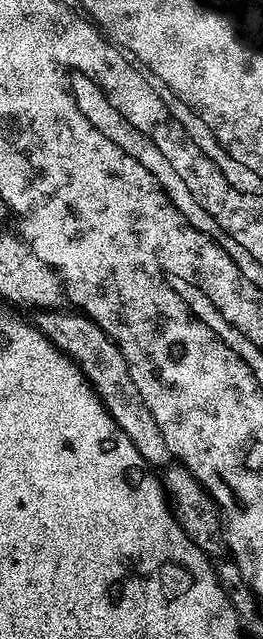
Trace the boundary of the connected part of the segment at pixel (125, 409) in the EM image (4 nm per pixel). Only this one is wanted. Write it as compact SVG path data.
M41 311L36 314L35 325L46 339L77 365L90 388L97 394L106 411L118 429L131 439L135 451L144 459L146 466L161 467L170 460L169 449L163 443L163 431L155 423L155 417L143 403L135 383L129 377L129 367L125 364L119 347L84 312L61 313L62 311Z

